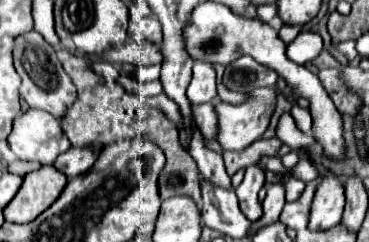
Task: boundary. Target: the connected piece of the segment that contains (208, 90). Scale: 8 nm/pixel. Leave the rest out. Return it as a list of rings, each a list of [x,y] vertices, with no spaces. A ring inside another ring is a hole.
[[[196,62],[194,66],[194,76],[188,86],[188,98],[192,104],[204,104],[212,102],[216,98],[216,70],[212,64],[206,62]]]

